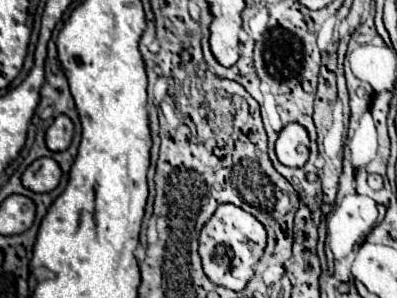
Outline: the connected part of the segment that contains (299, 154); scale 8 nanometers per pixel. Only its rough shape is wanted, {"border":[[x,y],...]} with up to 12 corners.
{"border":[[299,123],[281,129],[275,153],[287,167],[303,167],[309,135]]}

